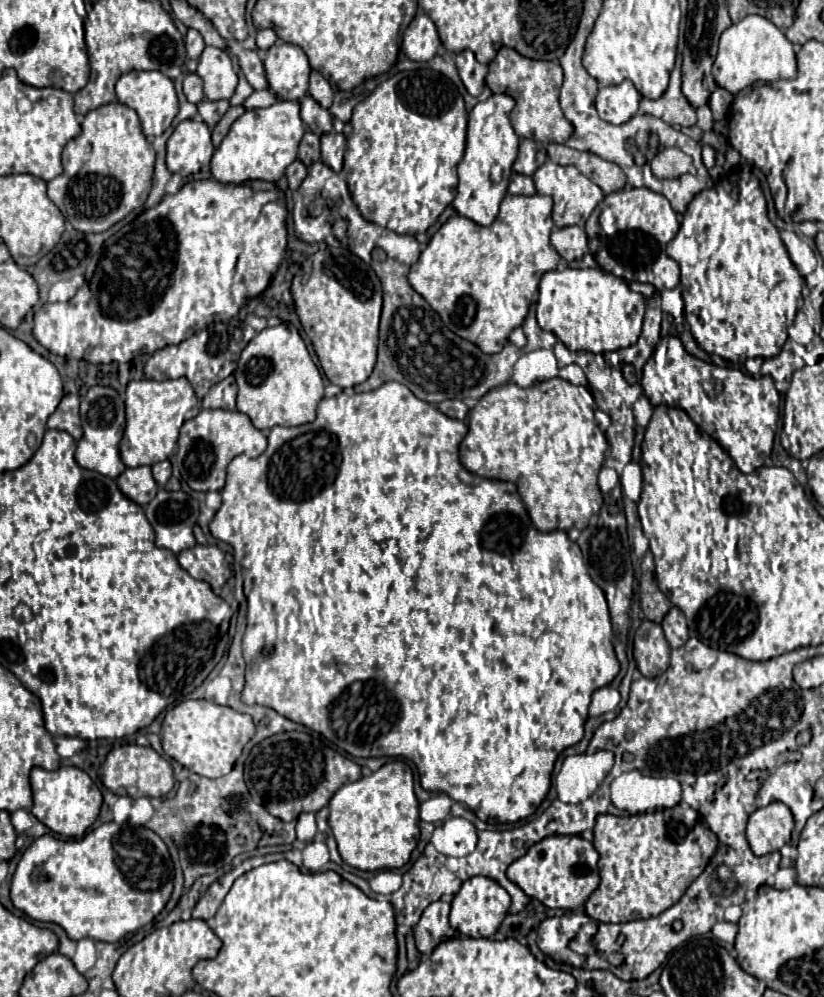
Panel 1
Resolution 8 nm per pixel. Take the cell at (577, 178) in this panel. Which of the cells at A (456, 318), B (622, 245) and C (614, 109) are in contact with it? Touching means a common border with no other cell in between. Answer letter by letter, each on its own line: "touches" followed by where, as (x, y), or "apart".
A: touches (552, 206)
B: touches (593, 210)
C: apart

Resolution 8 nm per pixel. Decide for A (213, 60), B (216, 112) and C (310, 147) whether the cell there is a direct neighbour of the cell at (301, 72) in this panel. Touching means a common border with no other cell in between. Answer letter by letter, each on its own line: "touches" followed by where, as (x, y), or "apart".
A: apart
B: apart
C: apart

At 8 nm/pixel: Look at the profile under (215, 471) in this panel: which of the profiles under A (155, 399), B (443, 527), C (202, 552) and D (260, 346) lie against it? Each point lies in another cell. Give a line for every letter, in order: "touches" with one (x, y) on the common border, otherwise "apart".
A: touches (181, 427)
B: touches (246, 457)
C: apart
D: touches (251, 420)

